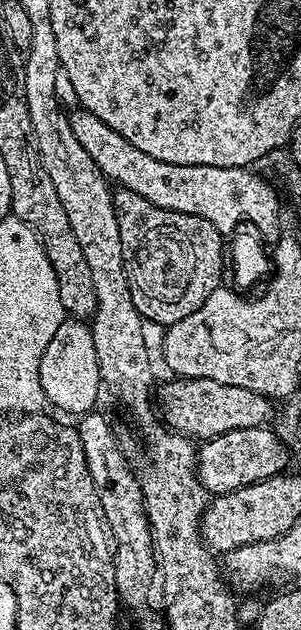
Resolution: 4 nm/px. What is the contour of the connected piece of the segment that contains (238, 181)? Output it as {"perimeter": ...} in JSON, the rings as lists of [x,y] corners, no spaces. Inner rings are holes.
{"perimeter":[[[81,108],[74,110],[69,113],[68,120],[76,140],[80,141],[88,156],[96,160],[96,168],[100,168],[102,175],[121,189],[136,192],[136,196],[144,196],[144,200],[165,210],[198,214],[223,236],[230,236],[241,221],[256,224],[263,236],[279,233],[278,194],[270,187],[269,180],[253,174],[253,169],[244,166],[212,168],[161,162],[156,160],[156,156],[148,156],[148,152],[140,152],[136,144],[128,144],[128,140],[124,140],[120,132],[108,128],[100,116],[92,116]]]}

